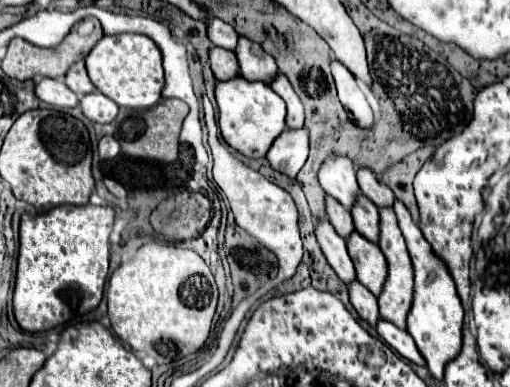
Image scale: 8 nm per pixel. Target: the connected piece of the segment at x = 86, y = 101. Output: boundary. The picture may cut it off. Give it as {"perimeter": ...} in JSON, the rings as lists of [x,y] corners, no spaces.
{"perimeter":[[[99,91],[83,95],[81,97],[81,109],[83,109],[85,117],[91,119],[93,123],[111,123],[119,113],[117,103]]]}

